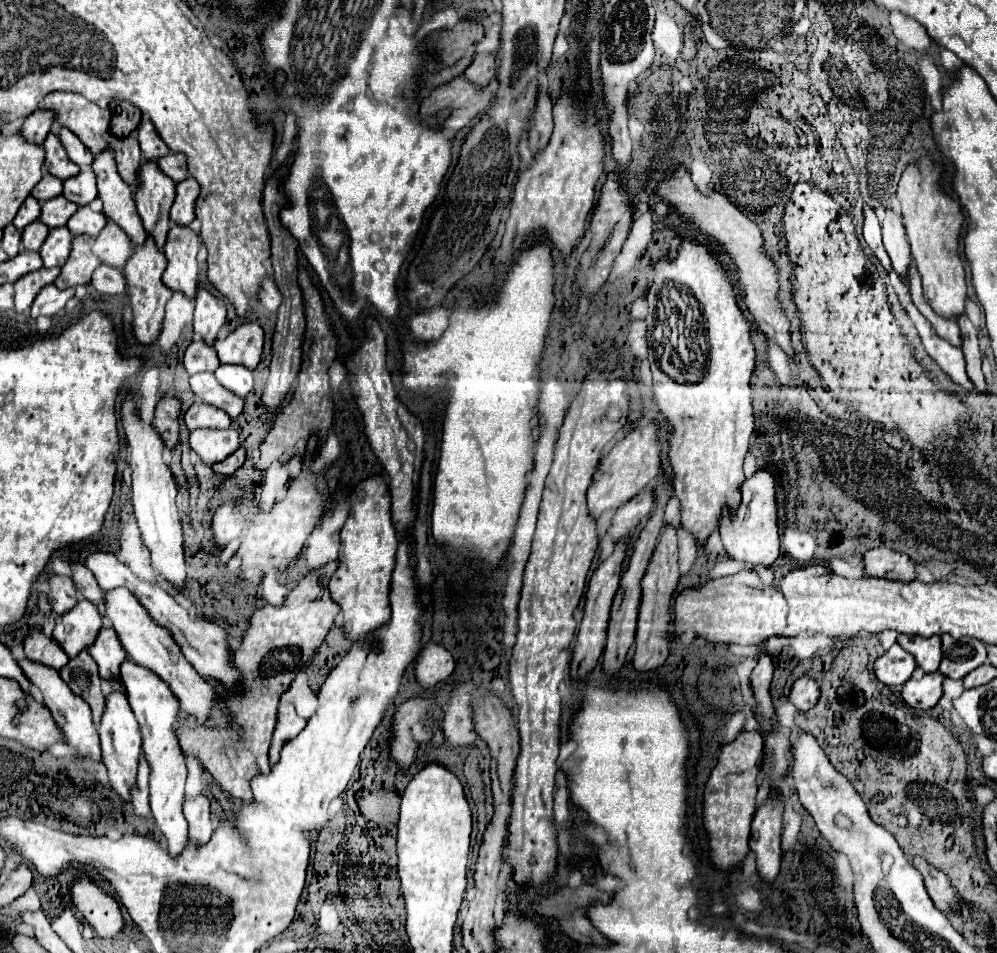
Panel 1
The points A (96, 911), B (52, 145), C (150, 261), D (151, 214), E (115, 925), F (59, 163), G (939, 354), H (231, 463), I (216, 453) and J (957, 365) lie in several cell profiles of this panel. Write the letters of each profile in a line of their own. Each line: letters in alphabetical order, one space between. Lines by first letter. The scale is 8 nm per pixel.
A E
B F
C
D
G J
H
I

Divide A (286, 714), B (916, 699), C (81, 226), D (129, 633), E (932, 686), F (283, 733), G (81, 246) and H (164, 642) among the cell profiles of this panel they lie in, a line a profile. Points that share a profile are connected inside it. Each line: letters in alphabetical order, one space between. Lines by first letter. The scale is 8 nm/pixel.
A F
B E
C
D H
G

